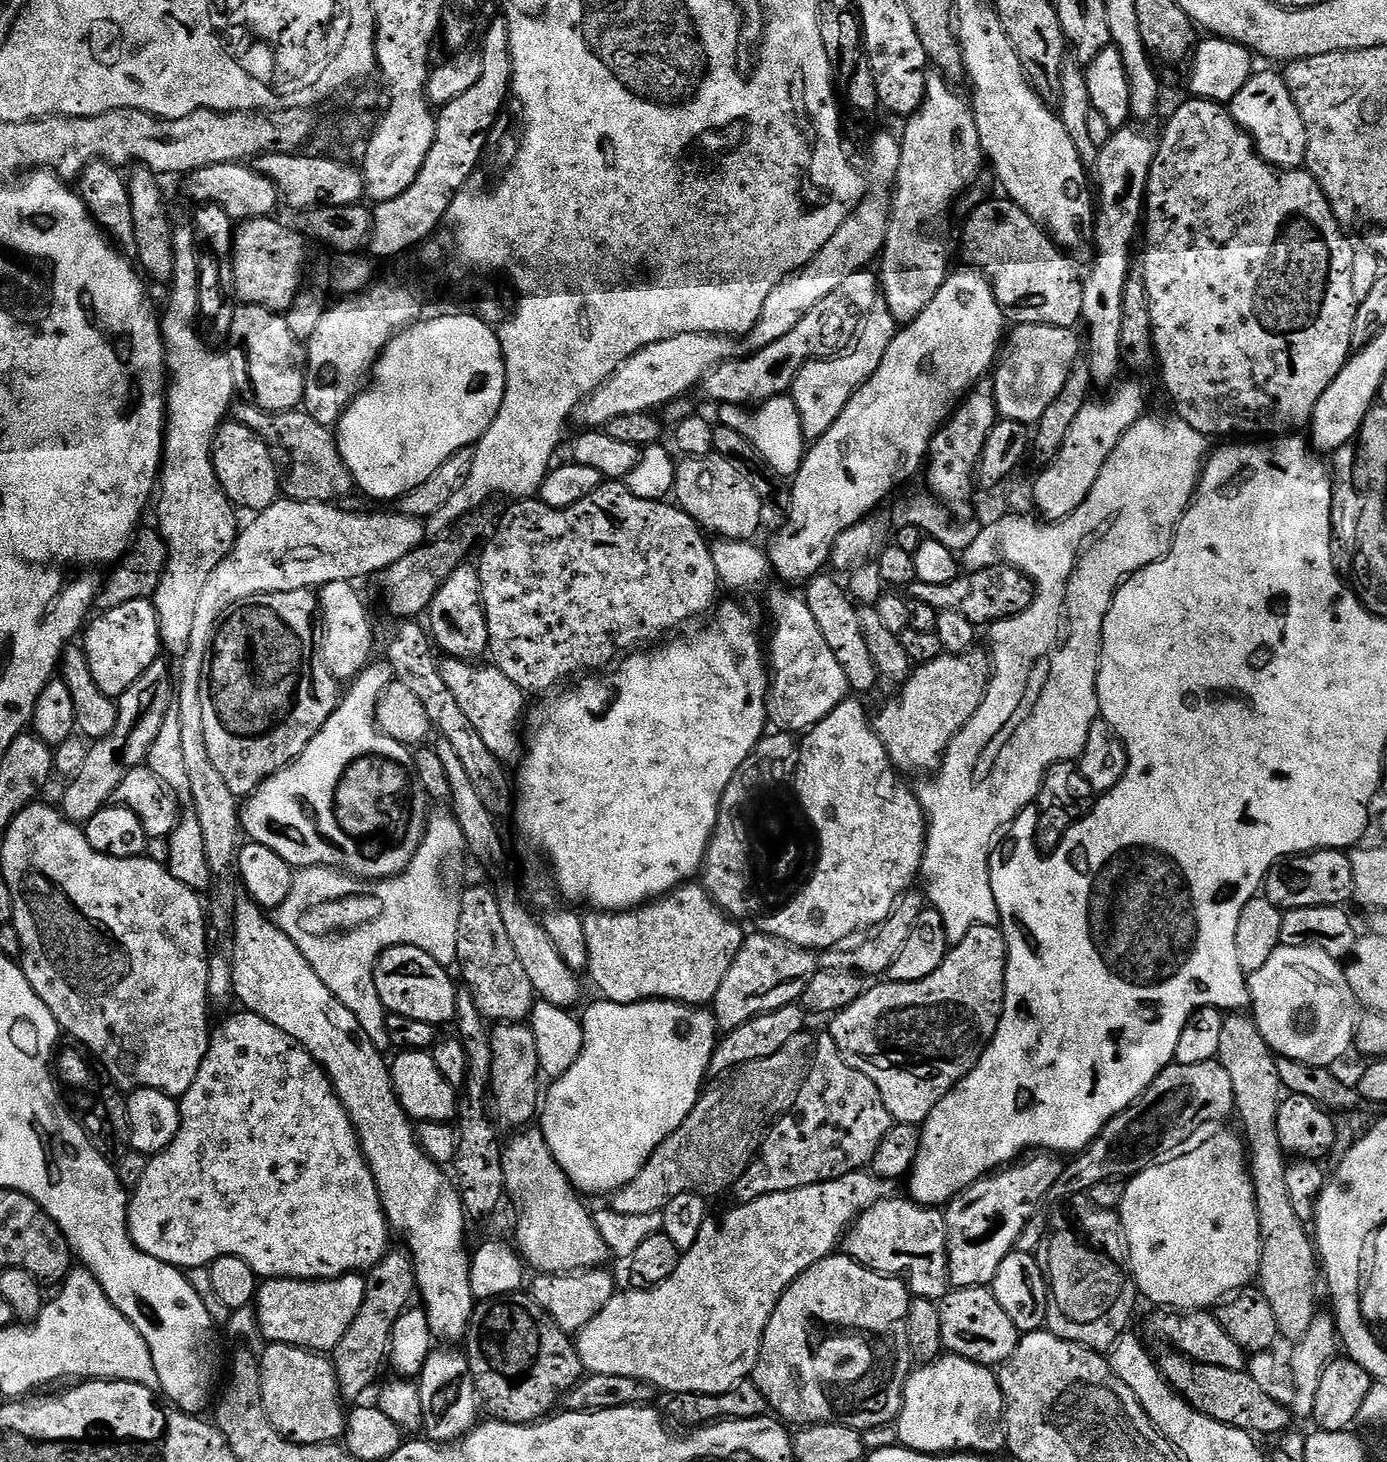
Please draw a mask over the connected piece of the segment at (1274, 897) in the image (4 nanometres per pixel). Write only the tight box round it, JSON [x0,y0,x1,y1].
[1262,848,1355,910]

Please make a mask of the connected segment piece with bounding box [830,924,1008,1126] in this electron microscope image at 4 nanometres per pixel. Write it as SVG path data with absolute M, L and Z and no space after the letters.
M979 924L974 926L974 930L970 930L970 934L966 934L966 938L962 938L962 942L949 947L942 966L938 966L938 970L934 970L934 974L930 974L918 982L902 982L901 984L891 982L873 983L876 984L873 988L871 985L858 999L850 1002L850 1006L846 1006L842 1011L835 1013L831 1017L832 1028L830 1028L830 1034L842 1054L842 1058L850 1066L854 1066L854 1070L866 1074L866 1078L870 1078L870 1082L874 1082L874 1086L878 1086L878 1094L882 1094L882 1102L886 1102L886 1110L890 1110L895 1123L923 1125L926 1117L934 1110L934 1106L938 1106L938 1102L942 1102L942 1098L946 1098L948 1091L955 1088L959 1080L966 1078L966 1074L970 1074L974 1070L974 1066L978 1066L978 1058L982 1058L982 1054L988 1049L988 1045L992 1043L994 1034L998 1030L1000 1016L1004 1013L1004 983L1006 982L1007 965L1008 947L1006 946L1004 932L994 924Z

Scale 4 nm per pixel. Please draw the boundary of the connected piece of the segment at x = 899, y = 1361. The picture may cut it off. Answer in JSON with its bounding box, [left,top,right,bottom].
[750,1254,914,1433]

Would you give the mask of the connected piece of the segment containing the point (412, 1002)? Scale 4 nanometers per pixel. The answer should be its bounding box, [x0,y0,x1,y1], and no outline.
[374,944,458,1026]

